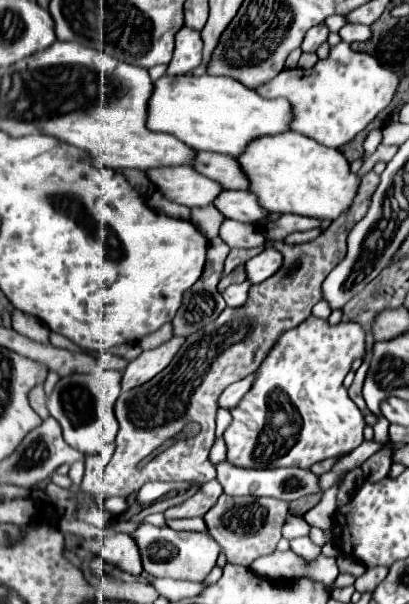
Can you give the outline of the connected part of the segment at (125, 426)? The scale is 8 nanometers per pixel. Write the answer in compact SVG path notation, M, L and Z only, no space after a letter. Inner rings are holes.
M374 171L364 175L358 195L350 205L350 211L346 211L346 217L342 217L342 223L336 219L320 237L312 239L310 243L288 245L284 241L268 239L266 245L278 249L284 257L280 271L276 271L270 279L252 285L248 301L242 307L226 307L214 321L212 333L202 333L200 339L196 339L196 333L190 335L176 353L174 361L160 375L136 389L120 393L114 405L120 431L114 441L114 455L104 473L104 493L128 497L146 481L192 481L202 485L216 479L216 469L210 463L208 453L214 445L218 397L230 383L254 373L282 333L294 329L312 315L312 307L322 299L322 281L334 269L334 265L344 259L346 235L366 215L370 197L378 183L380 177ZM190 423L198 423L200 431L190 439L174 441L174 437L180 435ZM152 453L156 453L154 459L150 459L144 469L138 469L136 465Z

